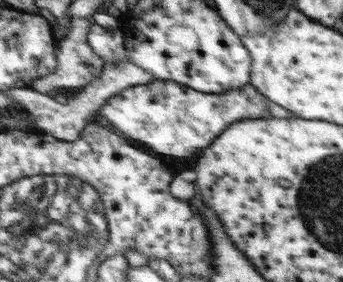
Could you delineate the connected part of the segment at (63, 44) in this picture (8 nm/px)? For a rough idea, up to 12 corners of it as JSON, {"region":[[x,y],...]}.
{"region":[[71,17],[57,43],[57,71],[32,88],[81,89],[106,61],[89,45],[93,20]]}

